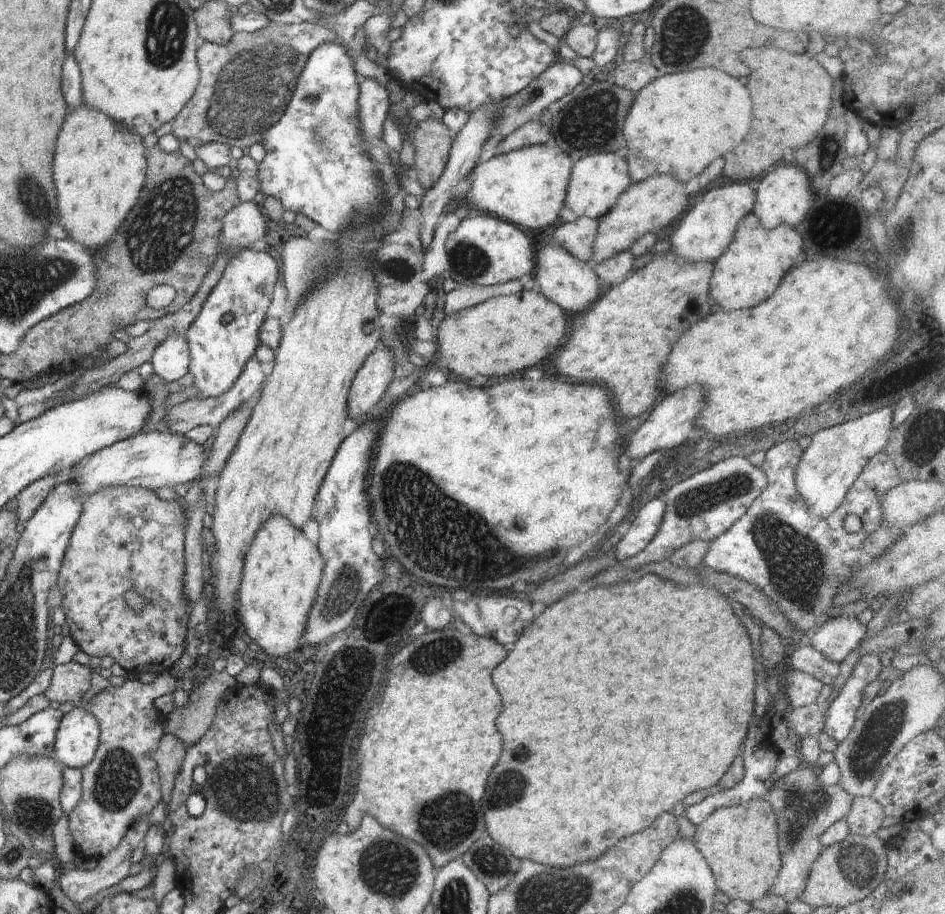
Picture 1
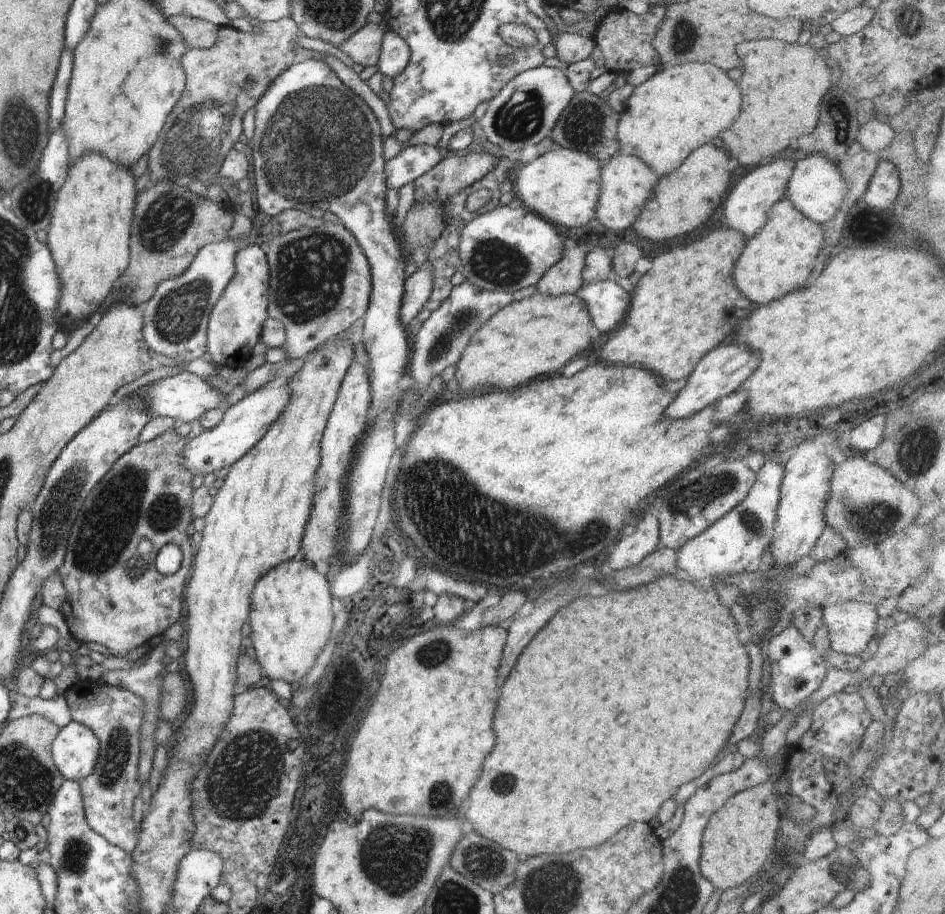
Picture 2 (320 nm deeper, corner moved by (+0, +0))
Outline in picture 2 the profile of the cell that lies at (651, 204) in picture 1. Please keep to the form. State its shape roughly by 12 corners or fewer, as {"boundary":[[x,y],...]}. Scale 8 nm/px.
{"boundary":[[694,150],[658,178],[632,229],[658,242],[698,230],[728,193],[729,160]]}

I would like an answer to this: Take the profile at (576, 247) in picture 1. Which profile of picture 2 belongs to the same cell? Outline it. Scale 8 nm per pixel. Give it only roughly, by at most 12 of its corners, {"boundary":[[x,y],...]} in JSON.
{"boundary":[[580,242],[537,283],[538,293],[575,294],[588,254]]}

